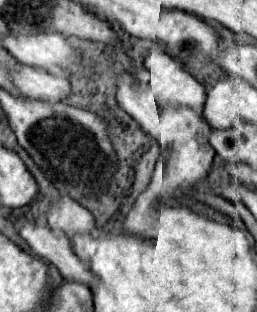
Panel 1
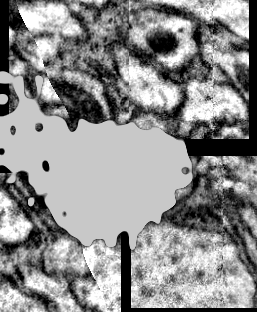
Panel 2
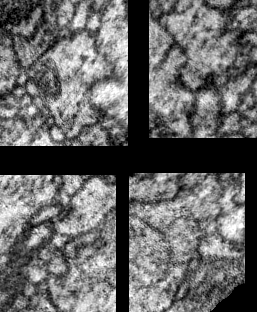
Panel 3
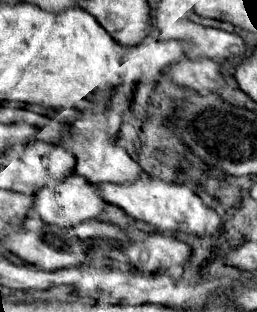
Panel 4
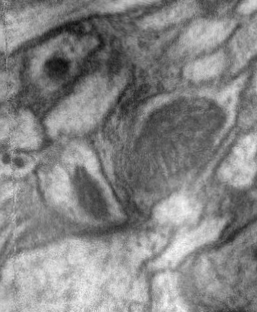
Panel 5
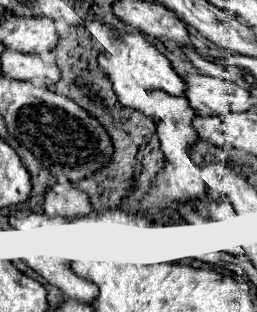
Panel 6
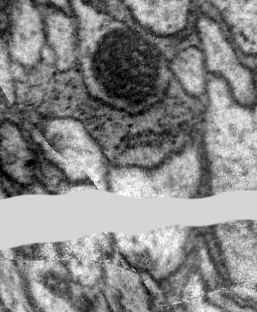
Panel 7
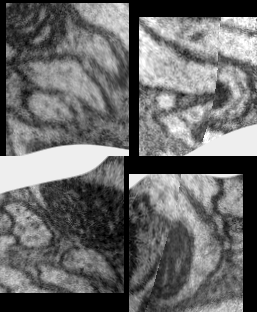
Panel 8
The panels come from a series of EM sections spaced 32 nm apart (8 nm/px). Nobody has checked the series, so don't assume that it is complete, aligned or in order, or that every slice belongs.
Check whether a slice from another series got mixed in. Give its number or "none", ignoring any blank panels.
3

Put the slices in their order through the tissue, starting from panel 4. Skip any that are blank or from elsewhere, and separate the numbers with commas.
4, 6, 7, 1, 5, 2, 8

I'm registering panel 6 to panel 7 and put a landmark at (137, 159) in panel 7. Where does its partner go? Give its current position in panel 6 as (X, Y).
(151, 150)

